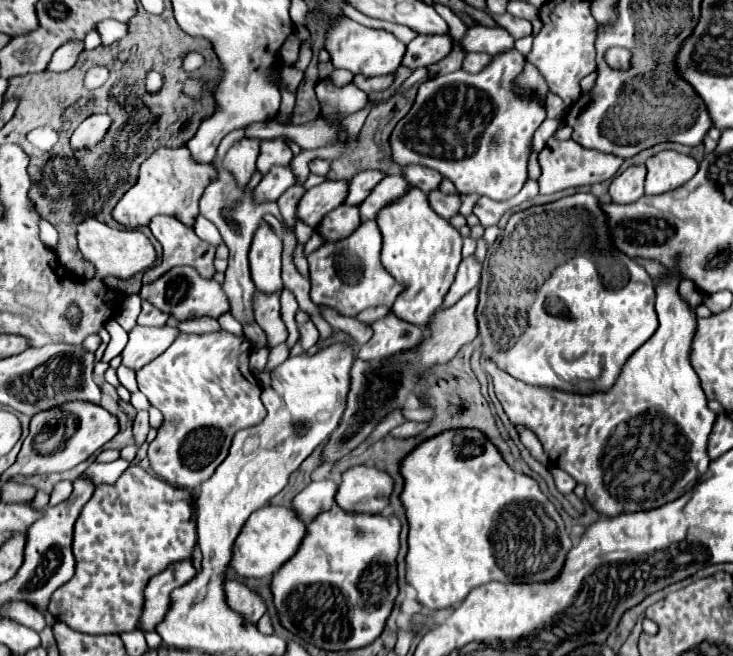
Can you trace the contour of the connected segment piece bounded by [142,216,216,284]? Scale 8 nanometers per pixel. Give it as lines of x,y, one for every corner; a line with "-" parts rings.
154,216
150,220
150,230
154,234
154,238
162,244
162,250
164,250
164,256
162,256
162,262
154,268
148,268
142,277
143,284
149,284
152,280
156,280
156,276
162,276
164,272
168,272
168,268
174,268
174,266
192,266
196,268
196,272
202,276
202,278
214,278
214,252
216,248
204,240
200,240
194,232
194,228
182,224
180,220
172,218
172,216

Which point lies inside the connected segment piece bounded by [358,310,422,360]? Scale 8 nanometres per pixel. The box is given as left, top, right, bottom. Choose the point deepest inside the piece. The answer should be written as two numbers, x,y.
391,334

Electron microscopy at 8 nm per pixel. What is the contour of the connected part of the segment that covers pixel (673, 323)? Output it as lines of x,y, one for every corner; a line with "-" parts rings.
664,266
664,276
658,280
656,284
656,314
658,314
658,320
660,320
660,326
658,330
628,358
628,362
624,364
622,368
622,374
618,376
616,384
606,390
606,392
596,392
596,394
590,394
590,396
578,396
578,394
566,394
566,392
554,392
550,388
536,388
536,386
528,386
512,376
508,376
506,372
502,372
500,368
496,368
496,364
488,362
484,364
486,372
492,376
492,382
494,382
494,390
496,390
496,398
500,400
500,404
504,406
504,412
508,414
510,422
514,424
524,424
528,426
536,436
538,440
542,442
544,446
544,452
548,454
550,458
550,464
558,466
560,470
568,472
578,484
584,484
586,486
586,500
590,504
592,510
604,514
604,516
618,516
618,514
624,514
624,512
638,512
638,510
652,510
652,508
658,508
662,504
668,504
676,498
680,498
692,484
698,482
698,470
696,470
696,460
698,458
704,458
704,448
706,448
706,440
708,440
708,434
712,430
712,424
716,420
716,414
706,406
706,396
700,388
700,380
690,364
690,352
692,352
692,342
694,342
694,336
696,336
696,324
698,324
698,316
696,312
692,310
690,302
686,302
678,290
680,282
682,282
682,274
676,266
672,266
670,270

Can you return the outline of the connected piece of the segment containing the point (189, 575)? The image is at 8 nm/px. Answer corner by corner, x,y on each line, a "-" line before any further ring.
190,560
170,564
164,572
150,578
144,588
144,604
138,620
138,628
142,632
152,632
156,624
160,624
170,610
172,590
188,584
196,576
196,570

